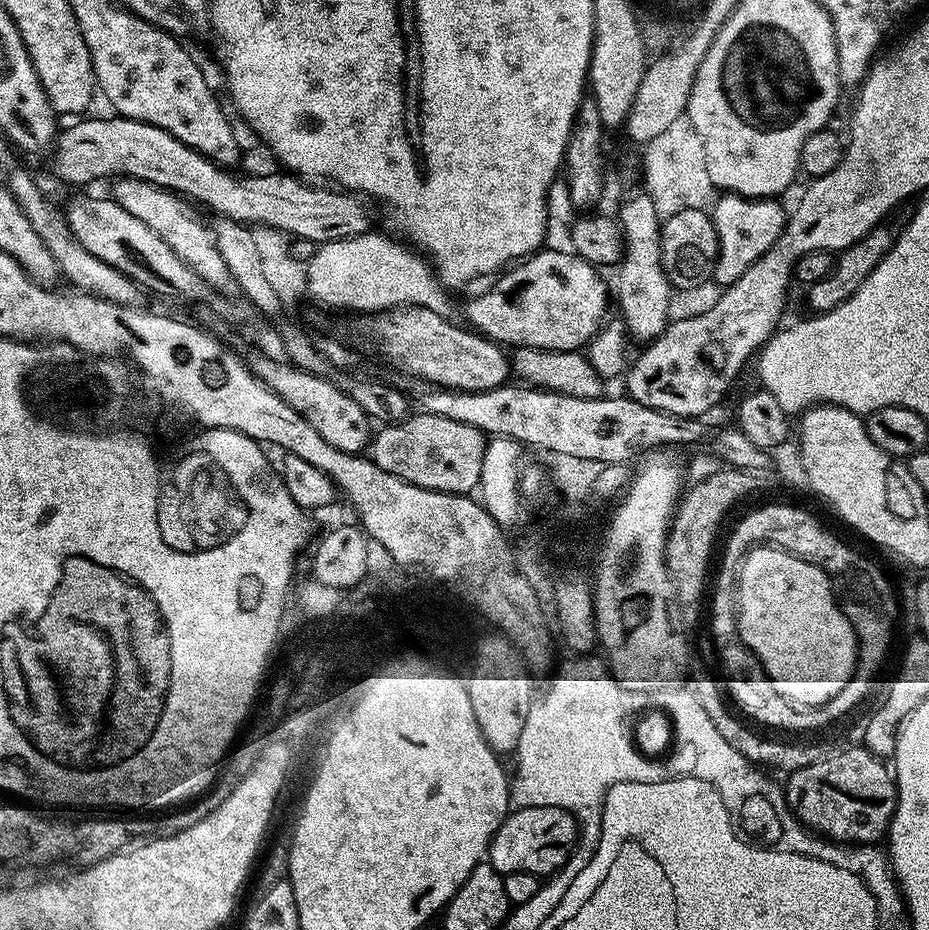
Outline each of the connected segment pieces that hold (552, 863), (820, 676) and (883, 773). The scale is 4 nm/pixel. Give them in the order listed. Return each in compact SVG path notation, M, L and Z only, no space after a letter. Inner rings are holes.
M550 806L517 807L509 811L494 834L486 853L494 871L529 872L541 878L551 877L569 860L570 849L578 840L578 823L566 809Z
M757 546L744 557L738 569L738 611L736 613L736 626L738 629L738 639L747 648L752 655L760 660L766 675L772 680L772 685L787 700L791 700L793 705L803 706L805 708L817 708L819 704L830 702L846 686L846 682L852 677L856 670L856 635L850 626L850 622L844 617L844 612L840 605L836 603L834 595L834 584L827 572L824 572L816 565L808 564L805 560L800 560L791 553L784 551L777 546Z
M848 746L845 752L836 752L825 760L817 758L810 766L791 773L787 780L784 796L788 806L796 819L813 833L841 845L852 844L844 846L872 846L887 837L892 815L896 812L896 778L893 769L865 747Z

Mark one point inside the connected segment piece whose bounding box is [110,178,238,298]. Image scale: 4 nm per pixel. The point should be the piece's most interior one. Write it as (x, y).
(166, 213)

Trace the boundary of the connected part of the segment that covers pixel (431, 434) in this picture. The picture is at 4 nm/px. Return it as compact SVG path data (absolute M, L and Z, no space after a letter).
M409 415L399 424L383 425L370 441L370 459L386 470L386 474L394 474L419 488L435 492L471 493L479 485L482 474L485 433L474 426L454 422L454 418L419 415Z

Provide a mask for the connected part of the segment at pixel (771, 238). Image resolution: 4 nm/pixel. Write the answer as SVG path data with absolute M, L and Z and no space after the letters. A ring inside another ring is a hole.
M724 194L711 205L710 215L712 225L718 238L718 254L716 255L716 265L712 271L712 276L717 284L727 286L738 282L742 274L752 264L758 262L778 242L778 238L784 229L786 219L786 208L779 203L776 198L765 198L753 200L746 196L733 196Z

